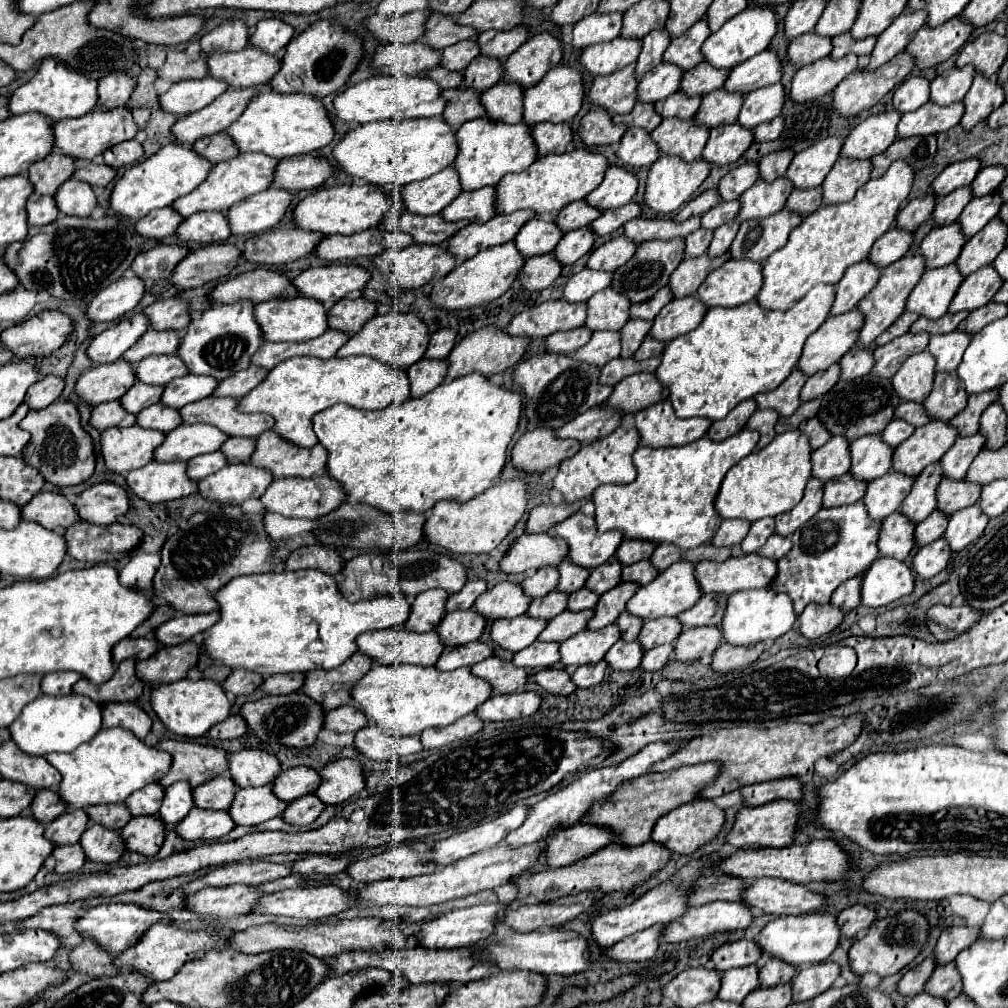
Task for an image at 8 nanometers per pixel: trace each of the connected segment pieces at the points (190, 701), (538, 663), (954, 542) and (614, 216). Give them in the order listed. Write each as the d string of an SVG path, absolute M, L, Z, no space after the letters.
M185 678L179 682L161 684L151 694L151 708L155 710L159 720L173 734L187 736L187 738L203 736L211 726L219 724L221 720L225 720L231 714L231 706L233 706L233 700L223 692L221 682L207 680L207 678L201 678L201 680L187 680Z
M533 642L515 654L513 664L525 668L549 668L559 662L559 642Z
M973 504L969 508L957 510L949 518L949 526L947 526L947 532L945 532L945 540L949 542L949 546L951 546L953 552L959 552L969 542L977 540L983 534L987 522L989 522L989 518L983 516L979 504Z
M629 202L621 208L615 208L615 210L605 210L593 224L593 232L597 232L597 236L605 236L605 234L611 234L615 230L619 230L625 222L637 218L641 214L641 206L635 204L635 202Z

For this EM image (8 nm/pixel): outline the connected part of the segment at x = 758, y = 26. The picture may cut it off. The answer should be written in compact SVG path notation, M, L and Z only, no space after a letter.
M771 6L761 8L747 8L729 22L725 22L717 32L713 32L705 44L703 44L703 56L707 62L711 62L715 68L735 68L737 64L745 62L747 58L763 52L771 38L777 34L777 18L775 10Z

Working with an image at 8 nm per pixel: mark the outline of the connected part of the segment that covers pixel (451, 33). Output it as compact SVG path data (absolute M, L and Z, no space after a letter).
M433 14L427 22L425 42L437 50L445 50L451 44L457 44L461 40L477 38L479 32L469 26L457 24L457 18L445 16L445 14Z

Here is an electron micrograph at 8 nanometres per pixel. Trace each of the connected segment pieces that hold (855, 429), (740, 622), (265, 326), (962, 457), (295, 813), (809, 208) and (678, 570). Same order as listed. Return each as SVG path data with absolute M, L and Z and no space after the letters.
M873 374L857 378L857 380L839 380L825 396L821 396L821 410L819 420L823 422L829 432L841 434L849 440L867 436L867 434L879 434L885 430L885 426L893 420L893 412L901 398L897 392L893 392L891 380L881 380Z
M755 588L755 590L741 590L729 596L727 610L721 622L721 632L725 642L733 646L751 646L761 640L775 640L783 636L791 626L795 624L797 616L793 612L793 602L787 594L767 590L767 588Z
M295 296L293 300L271 300L255 306L255 318L261 324L267 342L305 342L327 330L327 310L319 300Z
M973 434L973 436L959 436L955 440L955 444L945 452L945 456L941 458L941 466L943 466L943 476L945 478L953 478L953 480L963 480L973 458L983 450L985 446L985 436L983 434Z
M315 794L309 796L301 796L299 800L293 800L289 804L289 808L283 812L283 818L289 824L297 824L297 826L309 826L313 820L317 820L317 816L323 812L323 804Z
M821 186L817 188L807 188L807 190L793 190L789 200L787 200L787 208L793 212L799 212L801 216L809 216L811 212L815 212L821 206Z
M679 560L669 570L661 572L651 584L641 586L633 594L633 598L627 602L627 610L633 616L639 616L643 620L661 618L661 616L677 616L679 612L685 612L687 608L691 608L701 596L703 596L703 592L695 578L695 564L687 562L687 560Z

